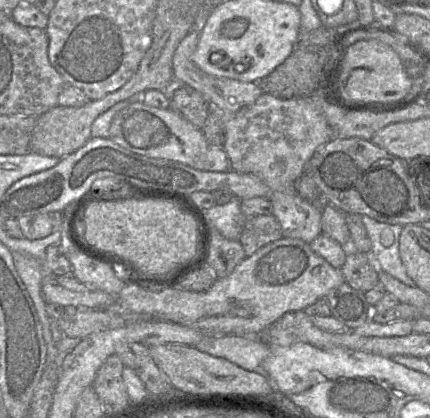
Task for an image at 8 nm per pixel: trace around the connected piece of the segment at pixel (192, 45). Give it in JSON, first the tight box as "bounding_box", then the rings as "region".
{"bounding_box":[173,30,262,114],"region":[[[191,30],[179,43],[173,55],[173,73],[177,82],[200,92],[212,107],[220,108],[224,114],[234,114],[244,106],[253,104],[262,94],[257,82],[245,83],[235,79],[214,77],[204,73],[192,61],[198,44],[199,33]]]}

